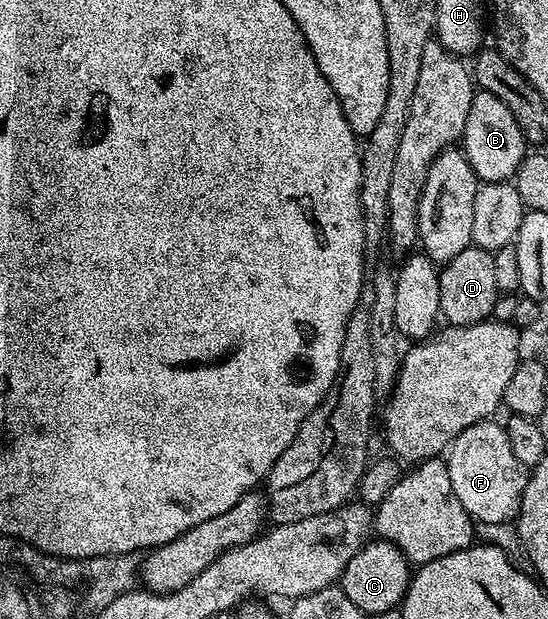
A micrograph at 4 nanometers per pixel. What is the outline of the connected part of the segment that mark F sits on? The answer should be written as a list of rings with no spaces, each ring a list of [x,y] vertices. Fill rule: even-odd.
[[[486,419],[467,426],[447,448],[447,463],[455,498],[463,502],[463,510],[467,510],[477,524],[508,524],[516,521],[523,490],[529,481],[530,469],[525,468],[519,458],[515,458],[504,427],[500,423],[493,423],[492,419]]]

